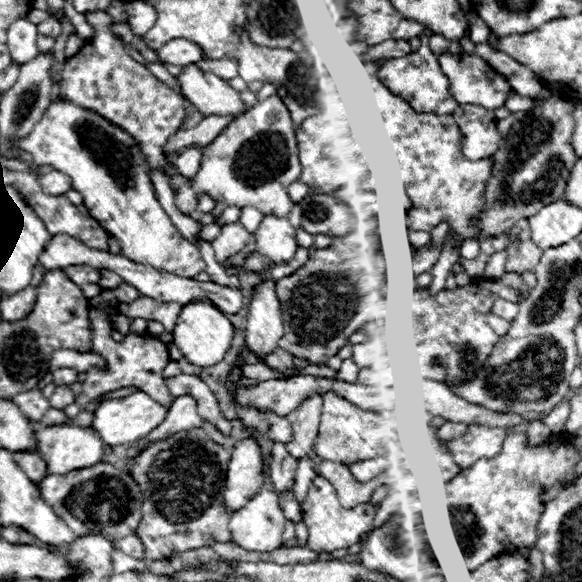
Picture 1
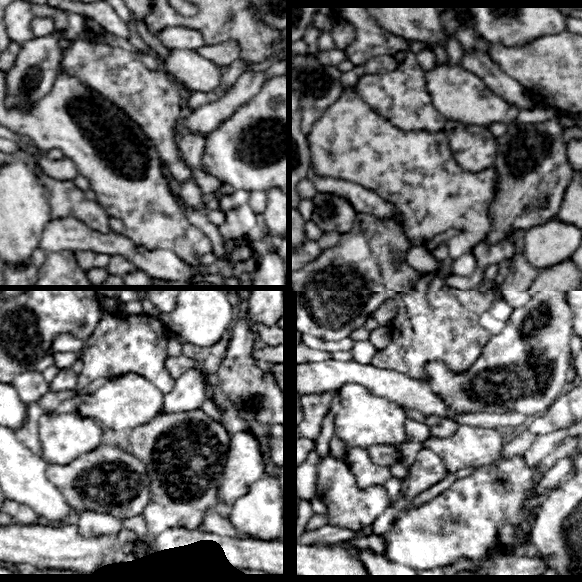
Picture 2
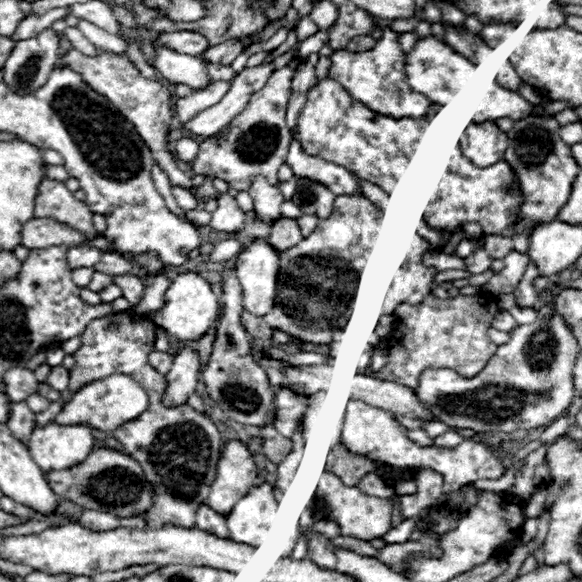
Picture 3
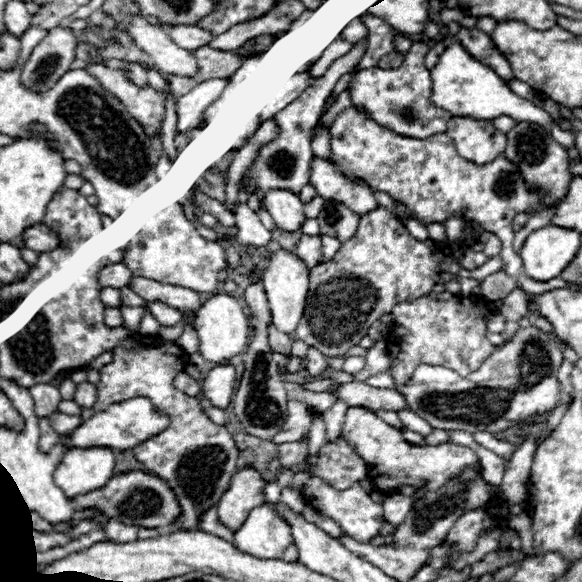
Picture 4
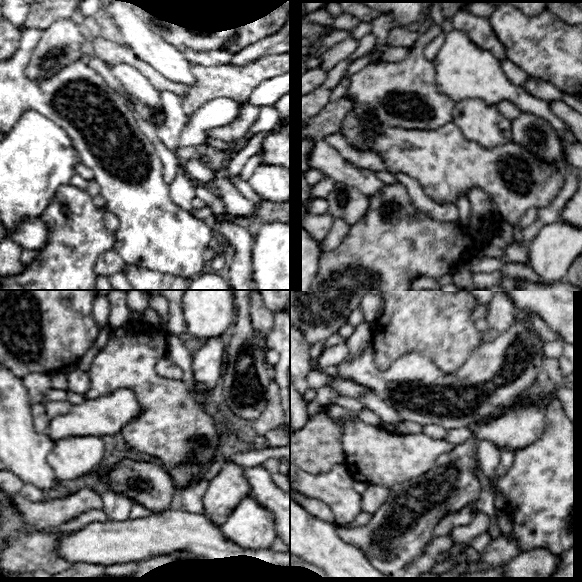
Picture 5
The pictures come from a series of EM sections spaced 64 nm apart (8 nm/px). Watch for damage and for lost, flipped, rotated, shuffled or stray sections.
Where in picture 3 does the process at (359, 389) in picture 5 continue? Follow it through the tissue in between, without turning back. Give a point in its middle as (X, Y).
(389, 396)

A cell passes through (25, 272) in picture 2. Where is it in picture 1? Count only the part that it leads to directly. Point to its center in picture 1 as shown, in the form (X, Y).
(11, 309)

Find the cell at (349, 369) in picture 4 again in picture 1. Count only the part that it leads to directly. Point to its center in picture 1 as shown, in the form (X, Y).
(349, 372)

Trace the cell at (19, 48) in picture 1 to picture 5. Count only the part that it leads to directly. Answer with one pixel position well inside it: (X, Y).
(14, 9)

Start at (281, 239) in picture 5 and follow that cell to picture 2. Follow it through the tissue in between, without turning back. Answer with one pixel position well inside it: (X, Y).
(271, 279)

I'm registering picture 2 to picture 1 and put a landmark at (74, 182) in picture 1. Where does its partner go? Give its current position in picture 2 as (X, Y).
(80, 165)

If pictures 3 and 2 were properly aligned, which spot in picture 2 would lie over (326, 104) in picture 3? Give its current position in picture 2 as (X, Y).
(346, 121)

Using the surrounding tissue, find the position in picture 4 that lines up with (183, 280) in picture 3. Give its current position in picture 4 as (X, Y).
(215, 305)

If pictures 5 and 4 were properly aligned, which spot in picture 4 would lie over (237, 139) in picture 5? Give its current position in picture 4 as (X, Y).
(245, 150)

